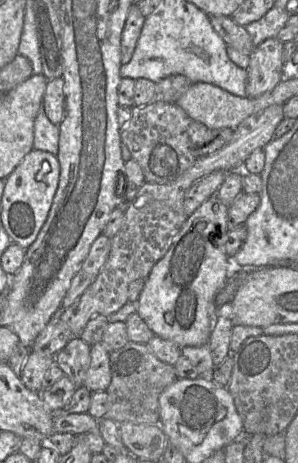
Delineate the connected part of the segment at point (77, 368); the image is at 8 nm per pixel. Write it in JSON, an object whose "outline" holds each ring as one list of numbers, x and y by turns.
{"outline":[[73,337,54,356,54,361,76,388,83,387,85,374,91,362,90,345,80,338]]}

